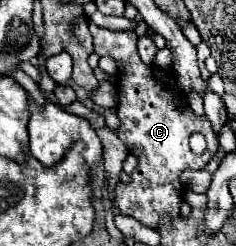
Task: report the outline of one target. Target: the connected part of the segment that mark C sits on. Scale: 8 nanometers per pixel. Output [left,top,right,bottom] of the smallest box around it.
[89,22,219,228]

